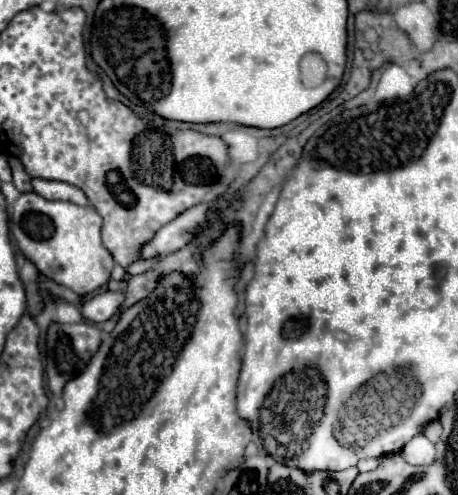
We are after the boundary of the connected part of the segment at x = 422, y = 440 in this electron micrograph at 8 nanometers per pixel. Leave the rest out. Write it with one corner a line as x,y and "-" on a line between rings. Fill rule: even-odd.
416,436
404,444
400,456
408,464
432,464
436,456
436,446
426,436

